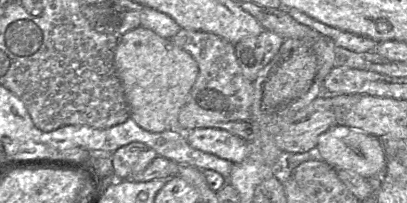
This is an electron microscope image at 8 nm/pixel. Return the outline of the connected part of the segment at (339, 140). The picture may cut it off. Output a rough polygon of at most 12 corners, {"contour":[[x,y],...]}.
{"contour":[[336,125],[317,156],[364,179],[384,175],[380,138]]}

